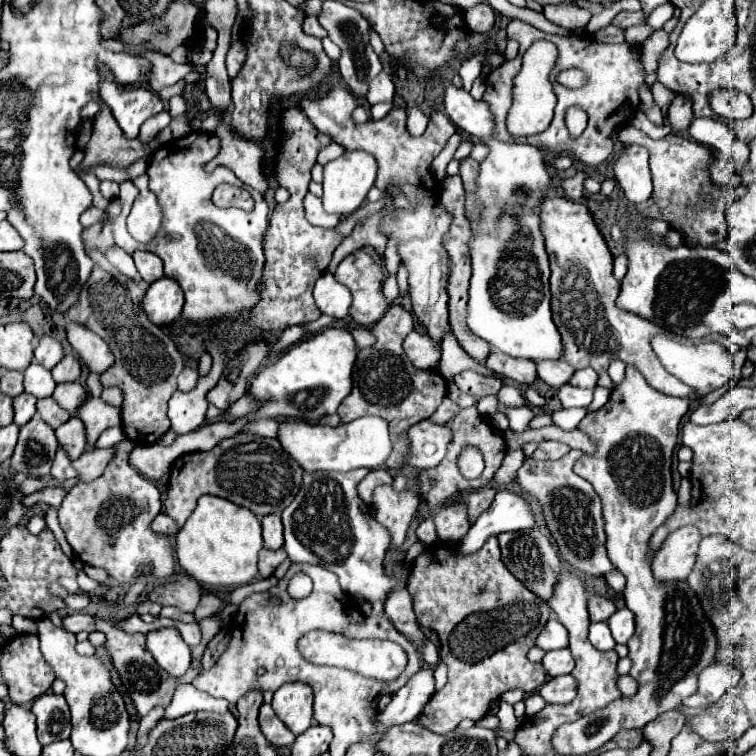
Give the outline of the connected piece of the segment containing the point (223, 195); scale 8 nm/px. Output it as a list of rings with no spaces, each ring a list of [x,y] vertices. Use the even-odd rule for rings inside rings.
[[[219,185],[213,191],[213,203],[223,209],[225,207],[237,207],[243,211],[253,209],[253,197],[249,195],[249,191],[241,187],[233,187],[233,185]]]

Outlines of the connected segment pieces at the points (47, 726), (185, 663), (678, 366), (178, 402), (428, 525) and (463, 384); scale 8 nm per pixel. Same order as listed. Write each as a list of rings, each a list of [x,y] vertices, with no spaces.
[[[45,693],[31,705],[31,713],[37,717],[37,739],[41,745],[69,739],[71,715],[63,695]]]
[[[163,627],[157,631],[149,631],[145,637],[147,651],[155,657],[159,667],[163,667],[173,677],[185,675],[191,665],[191,651],[177,629]]]
[[[659,334],[651,340],[651,346],[657,355],[661,355],[663,367],[677,379],[681,379],[685,385],[691,385],[697,391],[697,395],[707,395],[709,391],[723,387],[733,375],[729,351],[721,343],[683,345],[682,342],[668,338],[665,334]]]
[[[209,345],[207,351],[213,357],[213,369],[199,379],[197,387],[181,393],[175,391],[173,397],[169,399],[169,419],[171,419],[171,431],[175,435],[183,435],[189,431],[195,431],[203,425],[205,421],[205,411],[207,411],[207,399],[205,395],[217,385],[223,369],[225,369],[225,353],[217,345]]]
[[[425,519],[419,527],[417,527],[417,539],[421,543],[435,543],[437,541],[437,533],[435,533],[435,525],[433,519]]]
[[[471,370],[463,371],[456,375],[454,381],[463,393],[473,395],[475,399],[481,399],[481,397],[485,397],[485,395],[493,395],[493,393],[497,393],[497,391],[503,387],[501,381],[483,377],[483,375]]]

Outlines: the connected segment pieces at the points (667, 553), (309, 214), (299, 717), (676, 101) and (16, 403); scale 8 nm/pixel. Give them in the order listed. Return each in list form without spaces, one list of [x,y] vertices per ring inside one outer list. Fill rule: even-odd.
[[[691,525],[673,531],[651,561],[653,577],[657,581],[685,581],[695,565],[699,541],[701,535]]]
[[[313,193],[305,195],[305,217],[307,217],[307,221],[311,225],[325,227],[325,229],[331,229],[331,227],[335,227],[339,223],[339,217],[333,217],[333,215],[325,213],[321,199],[315,197]]]
[[[285,683],[273,695],[277,717],[295,733],[301,735],[313,725],[313,691],[305,683]]]
[[[675,93],[669,109],[667,109],[667,121],[673,127],[675,133],[685,133],[687,127],[693,121],[693,111],[691,111],[691,99],[685,93]]]
[[[21,393],[19,397],[15,397],[13,399],[13,409],[15,409],[13,423],[17,423],[19,427],[25,425],[35,415],[35,403],[37,403],[37,399],[29,393]]]

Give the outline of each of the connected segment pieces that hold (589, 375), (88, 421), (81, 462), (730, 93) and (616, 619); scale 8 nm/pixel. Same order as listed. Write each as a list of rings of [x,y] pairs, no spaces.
[[[581,369],[581,371],[575,371],[571,381],[569,381],[573,387],[585,387],[585,389],[593,389],[597,385],[597,373],[593,369]]]
[[[89,397],[81,409],[77,411],[77,417],[83,421],[85,425],[85,433],[87,433],[87,447],[93,449],[95,441],[99,439],[99,435],[113,425],[121,425],[121,411],[103,403],[101,399]]]
[[[93,449],[93,451],[85,451],[79,459],[71,461],[71,465],[79,473],[77,477],[79,481],[91,483],[97,477],[101,477],[111,457],[113,457],[113,449]]]
[[[715,89],[709,95],[709,105],[717,115],[727,119],[747,119],[753,113],[751,99],[745,93],[733,89]]]
[[[619,609],[609,617],[609,629],[613,633],[615,643],[627,643],[635,633],[635,615],[629,609]]]

